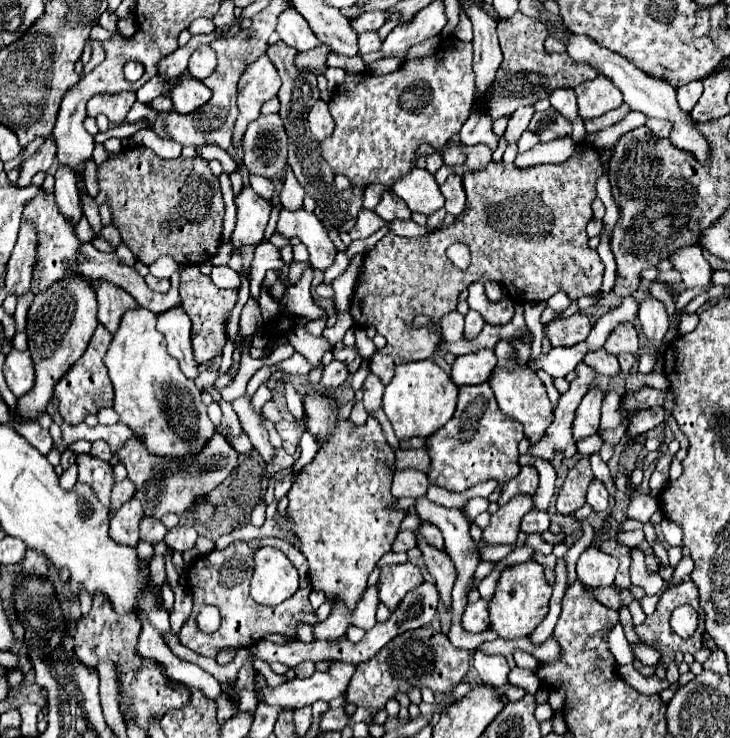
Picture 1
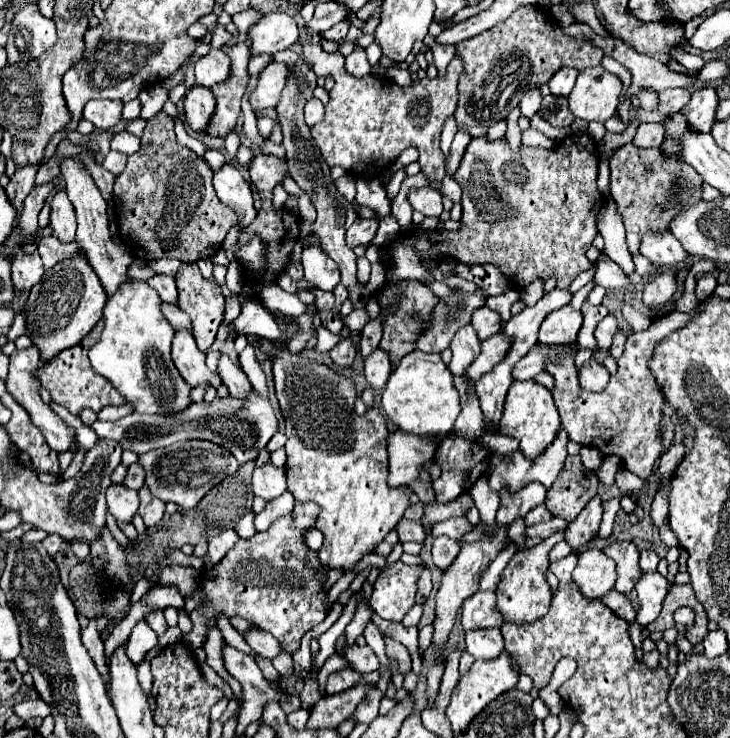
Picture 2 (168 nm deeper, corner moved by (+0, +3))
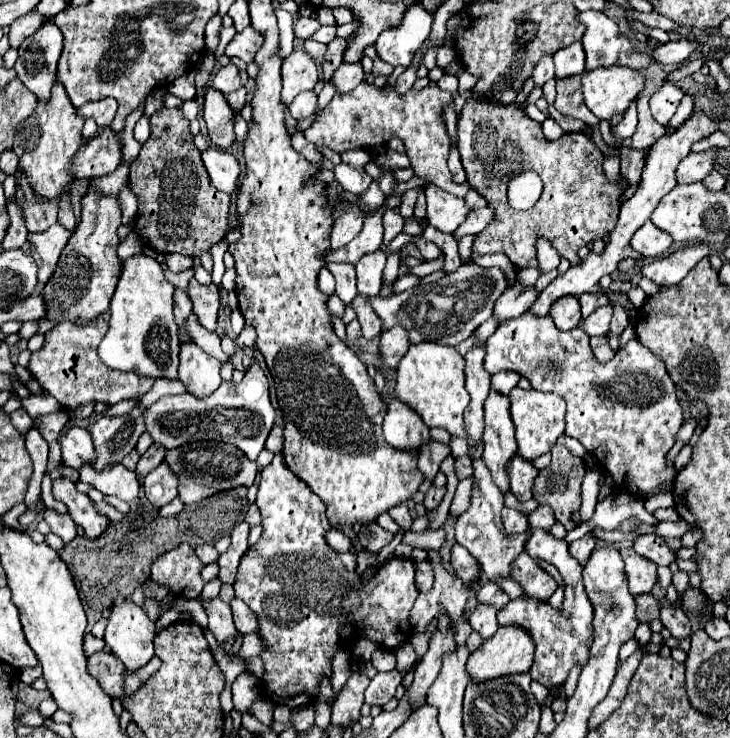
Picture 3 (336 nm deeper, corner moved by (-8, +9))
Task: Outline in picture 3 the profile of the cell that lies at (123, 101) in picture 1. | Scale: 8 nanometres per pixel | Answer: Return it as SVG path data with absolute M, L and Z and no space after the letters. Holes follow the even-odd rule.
M101 99L101 101L95 101L95 103L85 103L83 107L77 109L77 115L81 117L91 117L95 119L95 123L99 125L99 129L103 127L109 127L113 117L117 113L117 101L115 99Z

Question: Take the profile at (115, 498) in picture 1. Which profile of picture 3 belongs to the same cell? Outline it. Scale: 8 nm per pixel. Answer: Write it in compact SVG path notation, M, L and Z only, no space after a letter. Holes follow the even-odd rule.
M153 443L153 445L141 455L135 473L137 473L139 477L145 477L151 469L155 469L155 467L165 459L165 451L167 451L167 449L163 449L159 443Z

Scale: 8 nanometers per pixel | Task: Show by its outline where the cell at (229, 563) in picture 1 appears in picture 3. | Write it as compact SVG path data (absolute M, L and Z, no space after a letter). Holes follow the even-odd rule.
M277 453L273 461L263 469L261 483L257 491L255 505L261 511L263 535L257 545L253 545L241 559L235 597L243 599L249 609L259 619L259 631L265 649L259 655L263 659L263 693L275 705L287 705L289 709L299 709L307 699L315 699L319 693L319 683L323 677L331 677L331 661L339 649L351 649L357 639L369 639L387 649L397 649L411 637L409 611L419 595L415 587L415 563L409 559L393 557L379 565L375 575L365 581L357 575L357 561L351 553L337 553L327 545L325 533L331 529L323 501L283 463L283 455ZM347 623L355 625L351 639L341 637L341 627Z

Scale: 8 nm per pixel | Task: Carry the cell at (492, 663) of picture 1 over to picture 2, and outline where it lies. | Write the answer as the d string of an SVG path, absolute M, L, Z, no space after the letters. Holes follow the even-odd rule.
M499 629L467 631L465 641L467 641L467 653L473 655L473 659L491 661L491 659L499 657L505 651L503 637L501 637Z

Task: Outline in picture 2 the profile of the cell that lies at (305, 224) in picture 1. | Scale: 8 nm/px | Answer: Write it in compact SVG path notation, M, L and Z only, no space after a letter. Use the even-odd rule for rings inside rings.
M321 245L307 247L303 251L303 267L305 267L305 279L313 283L319 289L331 291L339 283L339 269L331 257L323 251Z

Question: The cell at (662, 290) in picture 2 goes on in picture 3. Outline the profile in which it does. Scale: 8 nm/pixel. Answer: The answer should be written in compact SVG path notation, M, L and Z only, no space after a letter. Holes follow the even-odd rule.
M687 245L663 259L657 259L649 265L641 267L641 275L649 277L653 283L661 287L677 285L703 257L707 257L711 249L707 245Z

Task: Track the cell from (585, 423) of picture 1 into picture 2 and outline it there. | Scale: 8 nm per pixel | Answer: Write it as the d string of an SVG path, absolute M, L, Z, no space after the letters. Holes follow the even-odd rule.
M587 361L579 369L579 385L591 393L601 393L609 383L609 373L599 361Z

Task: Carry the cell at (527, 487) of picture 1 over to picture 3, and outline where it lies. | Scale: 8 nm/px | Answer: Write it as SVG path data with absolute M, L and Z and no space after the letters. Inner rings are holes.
M503 507L503 527L505 527L505 533L507 535L515 535L515 533L525 533L527 527L529 527L529 521L525 515L521 515L519 511L515 509L509 509L509 507Z

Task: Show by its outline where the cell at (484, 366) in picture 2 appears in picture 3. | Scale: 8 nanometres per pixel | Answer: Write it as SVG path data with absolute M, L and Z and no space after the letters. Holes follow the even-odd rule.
M527 311L517 319L499 323L497 331L487 339L485 349L485 369L491 375L499 371L515 371L529 379L533 389L551 391L565 399L565 433L581 441L581 445L597 457L597 461L613 477L613 489L625 491L639 499L649 499L657 493L671 491L677 469L667 461L667 453L683 425L683 411L675 395L675 385L667 375L661 359L643 347L637 339L631 339L623 349L619 349L611 361L599 363L589 347L589 335L581 327L559 331L549 317L535 317L535 313Z

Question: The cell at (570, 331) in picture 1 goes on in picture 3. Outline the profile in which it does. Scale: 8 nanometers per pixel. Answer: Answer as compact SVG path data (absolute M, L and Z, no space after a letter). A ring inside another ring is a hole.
M565 295L561 299L557 299L549 311L549 317L553 319L553 323L567 331L573 329L581 323L581 307L579 307L579 299L573 295Z

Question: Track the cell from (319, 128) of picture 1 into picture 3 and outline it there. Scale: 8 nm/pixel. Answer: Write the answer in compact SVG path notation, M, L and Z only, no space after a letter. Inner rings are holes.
M305 91L305 93L299 93L295 101L289 105L289 113L295 121L301 121L313 115L315 107L317 107L317 95L313 91Z

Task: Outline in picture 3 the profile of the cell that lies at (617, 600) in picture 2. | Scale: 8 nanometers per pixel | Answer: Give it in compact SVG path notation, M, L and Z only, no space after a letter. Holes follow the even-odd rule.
M649 593L649 595L639 595L635 597L637 601L637 619L643 623L651 623L653 619L659 619L659 611L661 611L661 605L659 601Z

